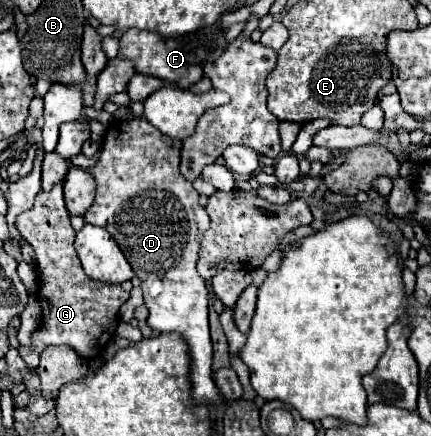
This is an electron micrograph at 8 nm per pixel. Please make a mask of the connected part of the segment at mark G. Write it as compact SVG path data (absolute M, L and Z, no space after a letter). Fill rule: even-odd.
M62 183L54 187L50 193L40 191L36 195L34 207L18 215L16 223L20 235L34 247L38 257L38 275L40 275L40 305L42 305L42 323L32 333L34 349L20 347L22 359L30 369L38 367L38 357L48 345L68 345L82 359L94 359L106 343L113 339L114 329L118 323L118 309L128 301L130 293L126 293L120 285L106 285L102 281L90 279L78 259L74 249L74 229L70 225L70 215L64 207Z

